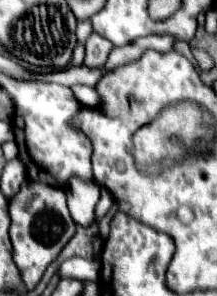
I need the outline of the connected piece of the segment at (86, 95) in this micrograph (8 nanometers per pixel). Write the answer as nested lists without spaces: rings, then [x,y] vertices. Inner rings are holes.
[[[73,85],[71,91],[73,91],[73,95],[75,95],[75,99],[77,99],[79,103],[95,105],[95,103],[99,101],[99,95],[95,93],[93,87],[87,87],[87,85]]]

